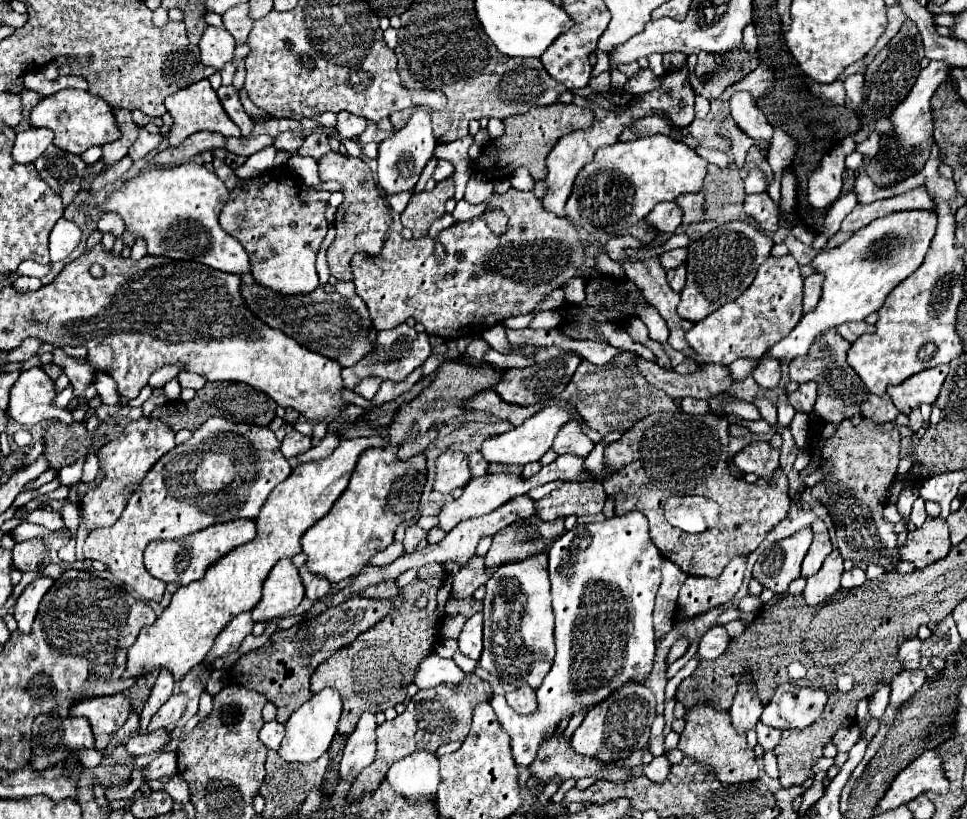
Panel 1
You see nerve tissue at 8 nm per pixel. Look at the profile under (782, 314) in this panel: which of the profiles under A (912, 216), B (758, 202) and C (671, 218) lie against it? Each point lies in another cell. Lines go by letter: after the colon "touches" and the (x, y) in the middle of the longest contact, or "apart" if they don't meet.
A: touches (783, 337)
B: apart
C: apart

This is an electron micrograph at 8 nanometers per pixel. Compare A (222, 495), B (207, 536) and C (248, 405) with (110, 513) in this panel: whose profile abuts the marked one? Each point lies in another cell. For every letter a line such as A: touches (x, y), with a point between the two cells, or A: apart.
A: touches (134, 492)
B: apart
C: touches (163, 423)

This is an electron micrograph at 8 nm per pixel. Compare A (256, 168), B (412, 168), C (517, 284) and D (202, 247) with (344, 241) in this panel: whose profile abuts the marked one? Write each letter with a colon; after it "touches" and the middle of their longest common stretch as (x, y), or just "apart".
A: apart
B: touches (378, 187)
C: touches (350, 264)
D: apart

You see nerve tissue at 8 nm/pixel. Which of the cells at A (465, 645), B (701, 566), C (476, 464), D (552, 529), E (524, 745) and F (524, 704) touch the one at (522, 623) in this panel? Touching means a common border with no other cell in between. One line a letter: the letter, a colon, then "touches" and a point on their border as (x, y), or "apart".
A: touches (482, 635)
B: apart
C: apart
D: touches (520, 561)
E: touches (553, 620)
F: touches (523, 685)

